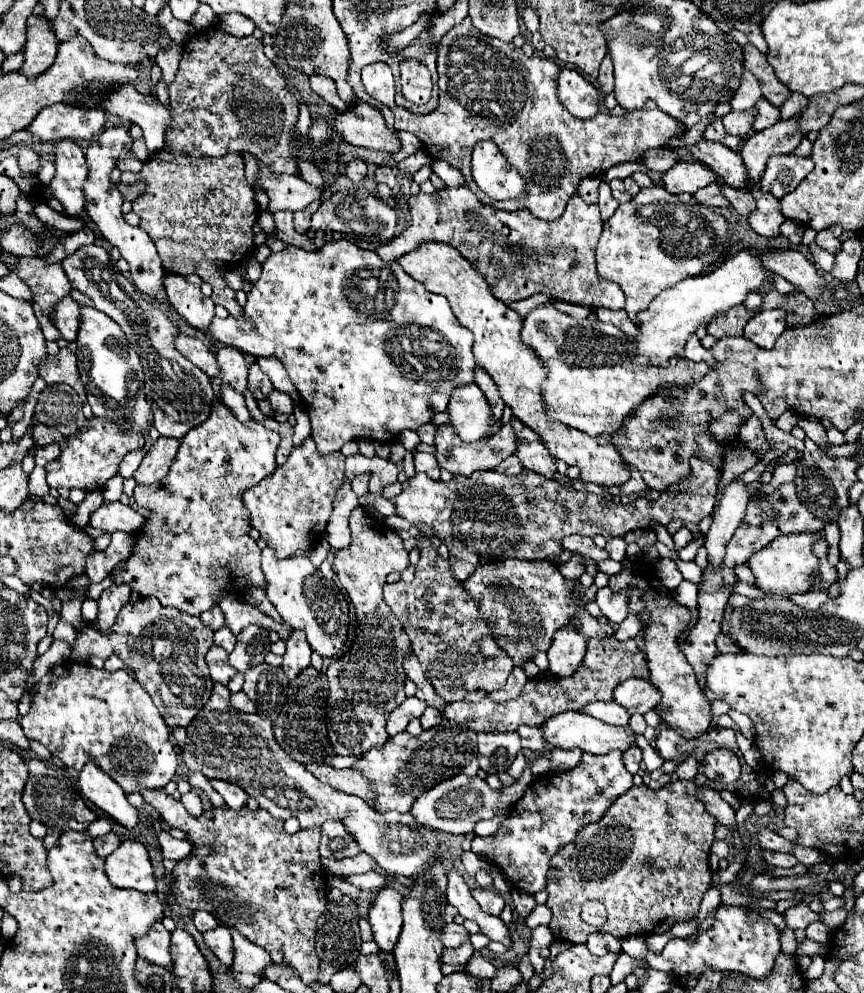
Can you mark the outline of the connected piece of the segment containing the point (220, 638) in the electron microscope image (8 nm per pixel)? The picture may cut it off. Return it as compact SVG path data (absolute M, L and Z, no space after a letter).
M223 627L223 629L215 631L215 645L223 647L227 653L231 653L235 647L235 635L227 627Z

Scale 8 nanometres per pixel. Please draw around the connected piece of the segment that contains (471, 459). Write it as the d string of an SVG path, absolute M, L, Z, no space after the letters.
M449 423L439 425L437 433L435 433L435 459L439 463L439 467L447 469L453 475L465 475L469 477L473 471L491 471L495 469L503 459L507 459L509 455L515 453L515 433L511 429L511 425L503 425L501 431L491 437L491 439L479 439L475 443L465 443L459 437L455 437L455 431L451 429Z

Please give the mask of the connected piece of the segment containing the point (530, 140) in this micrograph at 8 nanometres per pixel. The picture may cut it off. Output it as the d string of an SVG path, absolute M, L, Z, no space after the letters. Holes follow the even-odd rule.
M467 17L463 23L455 25L449 33L443 35L441 43L437 45L437 71L439 71L439 107L429 115L413 115L407 109L399 107L395 111L395 129L405 129L409 133L415 133L419 141L425 145L425 151L433 159L443 159L449 165L455 165L463 171L467 185L471 191L491 207L499 209L529 209L539 219L559 219L563 215L563 209L571 195L577 191L581 179L591 175L601 175L603 171L609 171L617 163L633 161L633 157L639 157L639 149L673 149L667 145L669 139L677 137L679 133L687 131L685 123L667 117L653 101L647 101L641 109L627 112L623 116L613 116L599 112L591 119L577 119L569 111L565 111L559 105L555 87L559 77L559 67L549 61L547 57L528 57L521 51L515 49L513 43L503 43L499 39L487 37L479 33L471 19ZM481 139L493 141L499 151L505 155L511 167L515 167L521 177L527 183L527 191L521 199L505 199L495 201L487 197L477 183L471 177L471 151L473 145Z

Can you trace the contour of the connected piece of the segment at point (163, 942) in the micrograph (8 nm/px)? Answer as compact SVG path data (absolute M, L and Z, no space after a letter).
M155 921L145 935L135 939L135 947L137 947L139 957L143 957L155 965L163 965L165 969L169 969L173 973L173 961L169 955L169 937L171 937L171 933L163 927L163 923Z

